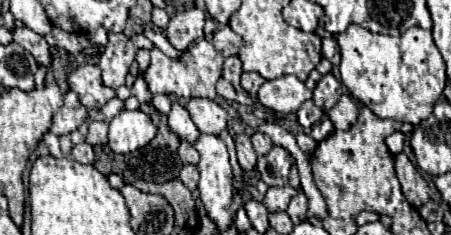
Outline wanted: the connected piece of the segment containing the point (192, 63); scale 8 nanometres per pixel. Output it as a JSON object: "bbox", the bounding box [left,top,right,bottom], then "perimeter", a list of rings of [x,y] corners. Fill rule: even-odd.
{"bbox":[142,39,224,98],"perimeter":[[[203,39],[192,44],[184,52],[182,60],[172,60],[154,48],[152,62],[142,76],[152,94],[168,94],[168,96],[176,96],[176,98],[180,98],[180,96],[182,98],[194,98],[194,96],[216,98],[216,82],[222,76],[222,64],[224,64],[224,58],[214,50],[212,42]]]}

